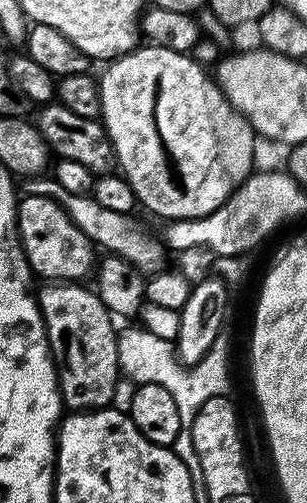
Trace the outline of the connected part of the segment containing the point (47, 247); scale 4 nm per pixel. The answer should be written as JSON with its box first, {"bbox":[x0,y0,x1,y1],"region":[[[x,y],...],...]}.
{"bbox":[17,194,97,283],"region":[[[26,194],[19,197],[17,211],[17,227],[19,241],[31,264],[32,274],[39,273],[43,279],[50,279],[55,283],[79,283],[87,277],[97,265],[96,246],[92,244],[81,229],[75,226],[62,206],[53,198],[41,195]]]}

